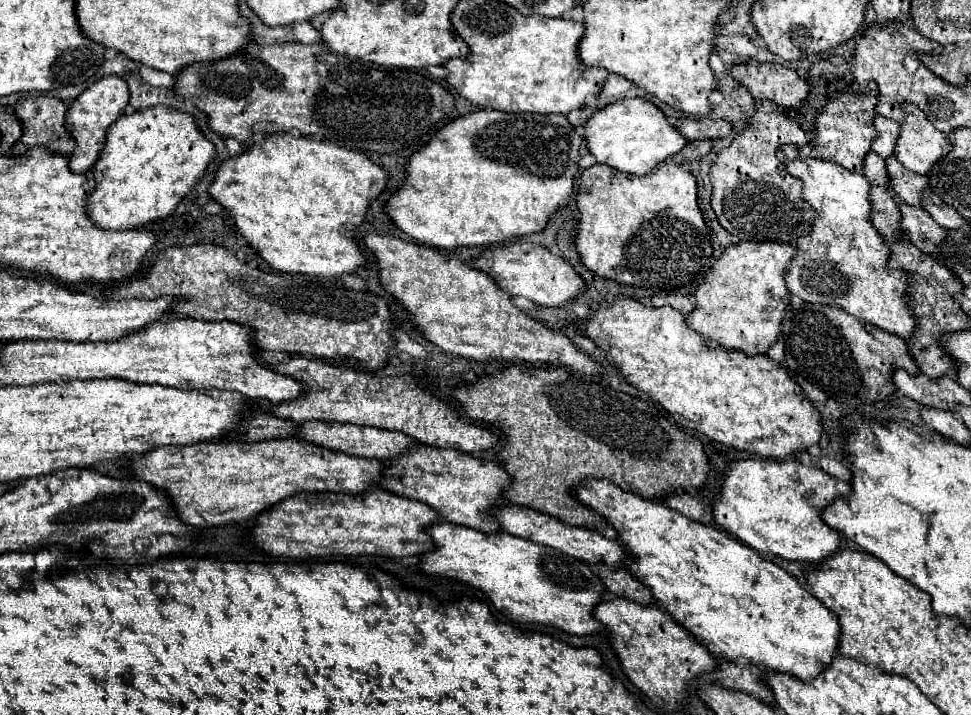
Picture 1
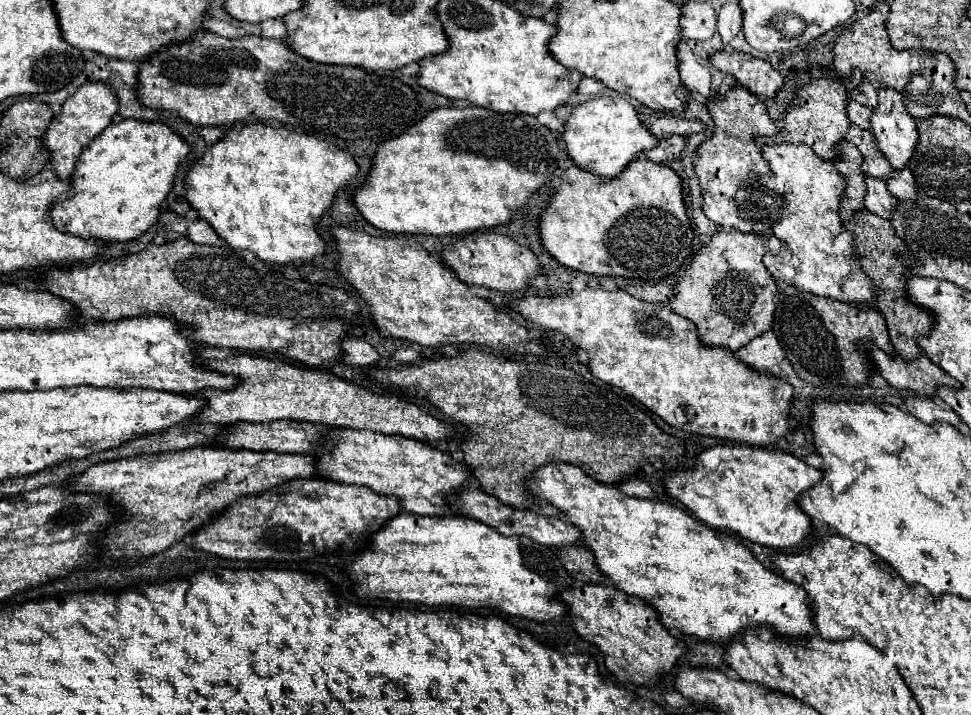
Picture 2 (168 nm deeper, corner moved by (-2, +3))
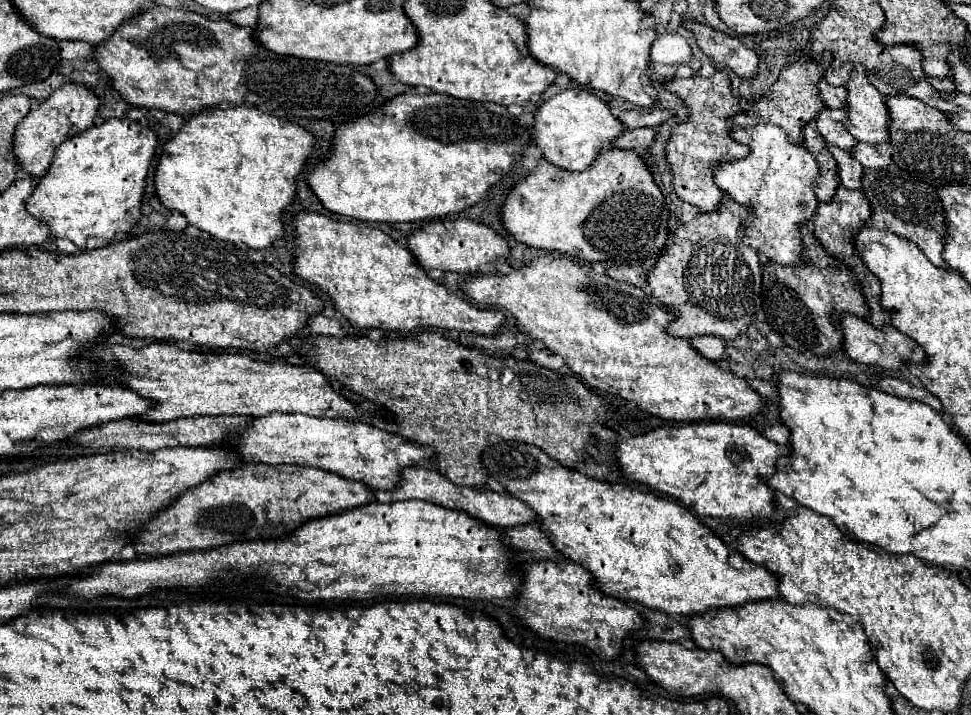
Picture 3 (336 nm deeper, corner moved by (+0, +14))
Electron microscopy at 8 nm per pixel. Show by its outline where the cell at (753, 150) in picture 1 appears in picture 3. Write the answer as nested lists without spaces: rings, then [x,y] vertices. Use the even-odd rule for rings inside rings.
[[[714,71],[710,77],[702,77],[700,73],[688,79],[674,77],[664,83],[664,89],[680,97],[688,109],[688,117],[672,129],[666,143],[666,161],[672,171],[672,187],[674,191],[682,191],[682,201],[696,205],[700,211],[712,211],[720,205],[724,193],[716,187],[710,165],[714,161],[736,161],[748,155],[748,147],[730,139],[726,127],[726,119],[740,111],[738,97],[730,89],[726,71]]]

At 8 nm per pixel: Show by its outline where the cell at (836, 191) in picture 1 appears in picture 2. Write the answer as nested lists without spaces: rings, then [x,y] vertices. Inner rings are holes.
[[[804,144],[762,146],[762,156],[770,162],[774,176],[764,176],[760,182],[786,198],[784,216],[772,226],[784,244],[782,252],[778,256],[764,256],[770,274],[776,274],[776,280],[784,276],[794,278],[798,290],[816,296],[830,296],[860,308],[874,308],[874,284],[870,284],[870,278],[862,272],[854,234],[844,228],[838,212],[846,190],[846,176],[842,176],[832,162],[814,156],[814,150]]]

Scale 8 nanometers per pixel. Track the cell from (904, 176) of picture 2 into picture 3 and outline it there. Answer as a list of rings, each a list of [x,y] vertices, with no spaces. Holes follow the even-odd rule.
[[[858,141],[850,155],[862,167],[884,169],[884,167],[888,167],[892,163],[892,147],[888,143],[884,143],[884,145],[868,145],[864,141]]]

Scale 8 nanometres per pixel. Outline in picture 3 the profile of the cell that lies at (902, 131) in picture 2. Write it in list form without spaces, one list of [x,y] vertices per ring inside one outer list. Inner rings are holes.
[[[862,65],[850,73],[846,91],[846,129],[858,141],[868,141],[872,145],[888,143],[888,111],[884,105],[884,95],[868,83],[866,69]]]

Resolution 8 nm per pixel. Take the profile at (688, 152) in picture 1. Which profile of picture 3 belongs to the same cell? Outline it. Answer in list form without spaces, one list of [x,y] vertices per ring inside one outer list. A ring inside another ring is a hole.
[[[648,127],[624,131],[620,137],[616,137],[616,141],[612,141],[612,147],[640,153],[640,149],[646,151],[654,143],[654,135],[656,135],[656,129],[648,129]]]

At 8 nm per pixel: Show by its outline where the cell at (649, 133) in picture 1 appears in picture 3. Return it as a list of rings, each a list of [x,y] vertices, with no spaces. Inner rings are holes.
[[[564,89],[552,99],[544,101],[534,111],[532,143],[542,151],[542,157],[558,169],[584,171],[592,165],[598,153],[612,143],[624,125],[610,113],[610,107],[586,89]]]

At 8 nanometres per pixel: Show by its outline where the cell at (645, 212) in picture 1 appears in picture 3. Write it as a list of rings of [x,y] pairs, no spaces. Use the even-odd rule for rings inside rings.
[[[616,147],[600,153],[600,157],[592,163],[592,169],[582,173],[564,171],[542,161],[532,173],[510,189],[500,209],[500,221],[510,237],[528,247],[558,251],[582,261],[610,261],[622,265],[634,263],[644,269],[654,267],[654,261],[658,259],[668,237],[668,209],[664,205],[664,195],[652,181],[648,165],[634,151]]]

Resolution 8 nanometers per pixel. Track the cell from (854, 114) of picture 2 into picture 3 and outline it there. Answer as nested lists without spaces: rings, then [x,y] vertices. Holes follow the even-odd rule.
[[[820,79],[816,83],[816,89],[818,89],[818,95],[826,107],[830,107],[830,109],[842,109],[844,107],[844,101],[846,101],[844,87],[834,87],[834,85],[826,83],[824,79]]]

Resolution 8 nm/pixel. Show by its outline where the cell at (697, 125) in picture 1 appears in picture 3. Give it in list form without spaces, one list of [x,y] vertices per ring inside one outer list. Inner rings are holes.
[[[630,109],[620,111],[618,119],[624,123],[626,129],[638,129],[638,127],[658,127],[666,119],[672,117],[672,111],[668,109]]]

